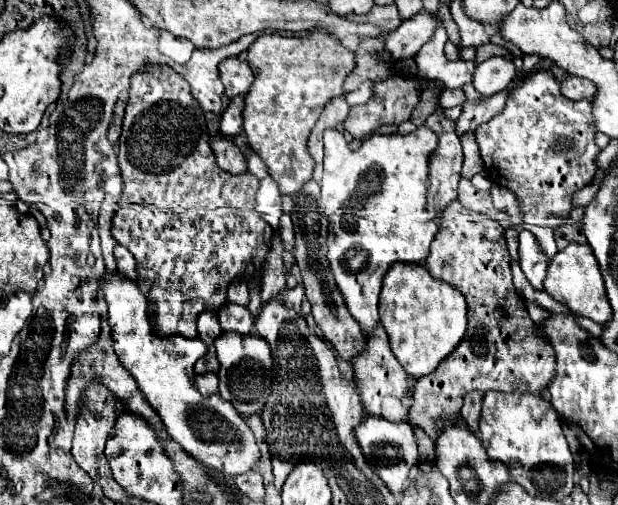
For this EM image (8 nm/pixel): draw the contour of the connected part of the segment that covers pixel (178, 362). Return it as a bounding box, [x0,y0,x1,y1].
[99,272,259,478]

